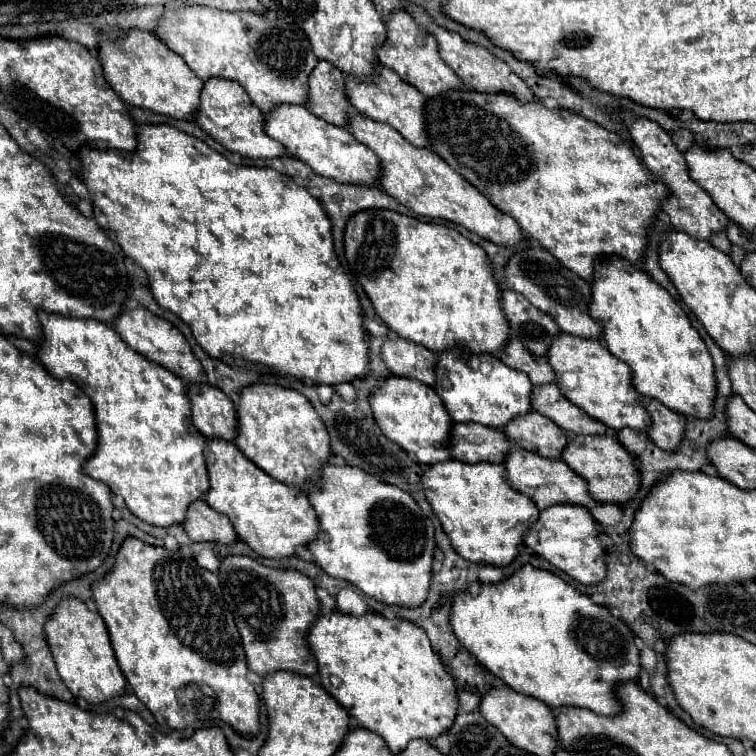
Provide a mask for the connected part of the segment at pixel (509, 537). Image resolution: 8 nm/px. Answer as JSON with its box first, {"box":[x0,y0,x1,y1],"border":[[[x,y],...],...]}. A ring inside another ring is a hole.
{"box":[420,460,538,564],"border":[[[446,460],[424,466],[420,482],[452,548],[476,564],[510,564],[518,554],[516,546],[522,544],[524,532],[538,518],[538,508],[532,500],[506,484],[502,464]]]}

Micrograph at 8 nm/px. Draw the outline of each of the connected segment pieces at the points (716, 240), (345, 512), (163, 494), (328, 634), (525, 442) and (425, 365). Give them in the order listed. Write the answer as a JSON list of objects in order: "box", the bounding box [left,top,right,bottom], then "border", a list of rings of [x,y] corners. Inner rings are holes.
[{"box":[710,231,732,254],"border":[[[721,231],[716,232],[713,235],[710,242],[712,245],[714,245],[716,248],[721,250],[722,252],[729,254],[732,243],[727,238],[725,232],[722,232],[722,236],[721,236]]]},{"box":[308,464,436,606],"border":[[[324,464],[320,470],[320,486],[308,484],[308,500],[316,510],[320,522],[320,534],[308,544],[316,566],[320,566],[328,576],[342,578],[384,604],[398,606],[420,606],[426,600],[430,574],[432,574],[432,554],[436,548],[434,526],[422,514],[414,498],[400,488],[380,482],[362,468],[354,466],[332,466]]]},{"box":[36,310,210,526],"border":[[[38,310],[38,320],[42,328],[42,338],[36,344],[38,360],[54,378],[78,384],[94,406],[98,446],[82,464],[82,470],[104,482],[114,494],[122,496],[128,510],[140,520],[154,526],[184,522],[188,504],[210,488],[202,454],[206,438],[192,426],[186,384],[160,364],[154,364],[132,350],[106,322],[94,318],[66,318],[44,310]]]},{"box":[306,612,458,754],"border":[[[330,612],[320,614],[312,622],[306,642],[318,664],[318,678],[322,688],[336,698],[336,702],[358,722],[360,728],[382,736],[394,754],[402,752],[414,738],[430,742],[452,726],[458,708],[454,680],[448,674],[444,662],[430,648],[426,632],[416,624],[402,618],[384,618],[376,612],[362,616]]]},{"box":[504,410,568,460],"border":[[[530,410],[526,416],[518,416],[518,420],[510,420],[510,424],[504,428],[504,434],[510,442],[554,460],[560,458],[562,448],[568,442],[568,436],[536,410]]]},{"box":[380,336,438,386],"border":[[[392,336],[382,344],[380,356],[394,376],[418,378],[428,386],[434,384],[434,366],[438,354],[434,354],[432,350],[418,346],[406,338]]]}]

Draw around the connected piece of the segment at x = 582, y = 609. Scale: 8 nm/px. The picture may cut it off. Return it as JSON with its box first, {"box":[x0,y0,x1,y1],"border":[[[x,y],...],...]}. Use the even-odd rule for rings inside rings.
{"box":[450,564,640,716],"border":[[[524,564],[510,578],[500,580],[498,584],[482,584],[476,596],[468,590],[462,592],[462,596],[454,596],[450,626],[462,646],[476,656],[486,670],[512,690],[534,696],[552,708],[578,706],[604,716],[616,714],[622,706],[614,700],[614,684],[622,680],[636,680],[640,672],[640,650],[634,646],[634,634],[616,614],[600,604],[594,604],[560,576],[530,564]]]}

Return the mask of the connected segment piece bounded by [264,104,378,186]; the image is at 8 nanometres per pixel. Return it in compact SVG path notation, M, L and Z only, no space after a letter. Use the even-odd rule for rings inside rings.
M278 104L264 118L264 132L278 140L290 156L306 162L316 174L328 176L348 184L374 186L378 174L378 158L370 148L360 144L350 132L338 128L322 118L316 118L300 104Z

